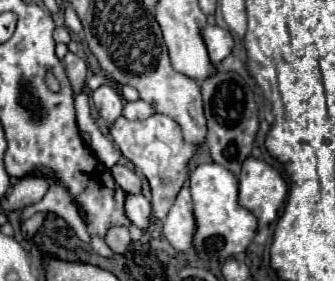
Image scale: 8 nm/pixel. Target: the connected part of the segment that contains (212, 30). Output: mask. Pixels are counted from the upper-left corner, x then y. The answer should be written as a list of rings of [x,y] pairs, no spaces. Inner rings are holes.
[[[206,25],[202,27],[202,39],[208,49],[208,57],[212,63],[220,63],[224,57],[230,55],[234,39],[228,29],[220,29],[218,25]]]

